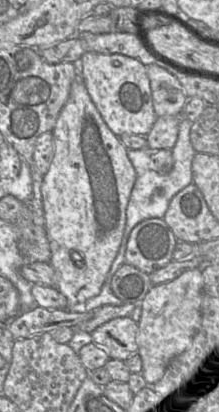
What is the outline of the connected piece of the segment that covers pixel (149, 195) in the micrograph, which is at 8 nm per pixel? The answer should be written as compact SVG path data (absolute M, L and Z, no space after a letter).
M180 116L178 138L175 146L171 150L174 164L172 170L166 175L160 175L150 169L150 156L151 152L154 151L150 151L148 147L146 149L136 150L127 149L128 158L131 161L136 172L136 181L132 189L129 203L127 206L126 225L124 229L122 243L120 245L118 254L115 257L111 268L107 274L101 292L96 297L93 297L86 301L80 310L71 312L87 313L89 311L97 310L98 308L101 308L105 305L124 305L124 303L114 295L111 289L111 280L119 267L122 264L125 264L125 251L131 231L137 224L144 220L151 218L164 218L171 199L182 189L193 183L192 161L196 154L196 151L194 150L190 140L190 130L192 124L193 122Z

